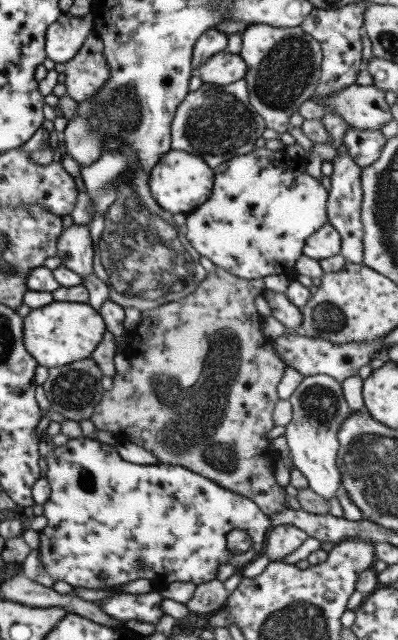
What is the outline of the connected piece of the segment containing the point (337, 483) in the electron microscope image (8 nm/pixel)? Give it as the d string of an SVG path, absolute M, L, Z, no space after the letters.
M322 373L305 377L290 396L289 403L293 411L291 421L285 427L285 436L290 446L290 460L308 480L308 488L329 502L342 490L342 475L337 467L340 448L338 435L352 413L344 400L341 382Z

